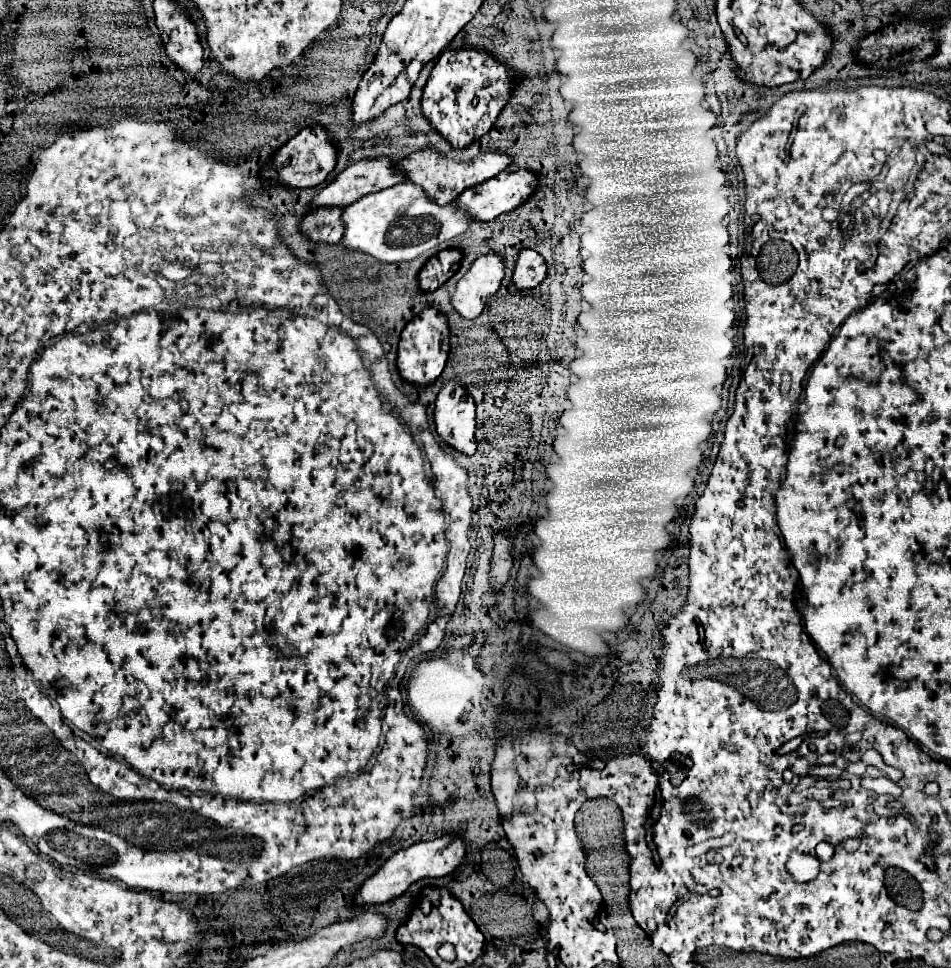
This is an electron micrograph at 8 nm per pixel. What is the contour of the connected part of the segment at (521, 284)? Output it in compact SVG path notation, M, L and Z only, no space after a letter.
M521 250L517 256L517 266L513 274L513 284L519 290L537 288L547 276L547 264L541 254L535 250Z

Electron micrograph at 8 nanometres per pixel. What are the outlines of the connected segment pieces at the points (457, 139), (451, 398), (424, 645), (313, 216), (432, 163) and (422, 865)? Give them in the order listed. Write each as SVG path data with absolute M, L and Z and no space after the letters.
M445 50L439 56L423 90L423 114L429 118L433 128L439 130L451 142L453 148L465 148L467 144L491 130L499 112L507 106L509 98L513 96L515 84L521 78L523 74L499 62L487 50Z
M445 380L435 402L437 434L455 450L475 454L475 400L455 380Z
M435 618L435 620L427 626L427 632L425 632L423 636L419 636L419 640L417 640L419 652L433 652L433 650L437 650L437 646L439 646L441 640L443 640L447 622L449 622L449 620L445 620L445 618Z
M341 208L311 210L301 222L303 234L309 236L313 242L337 244L345 232L345 226L341 224L341 212L343 212Z
M425 148L419 152L413 152L411 156L403 158L397 162L397 168L407 172L407 180L413 184L419 184L425 188L425 192L429 194L429 198L433 198L437 204L449 204L453 202L463 190L477 186L493 176L497 176L503 170L509 170L513 166L513 158L505 152L497 152L497 150L485 150L479 152L475 158L463 162L463 160L449 160L443 154L439 154L433 148Z
M453 834L435 838L435 840L427 840L427 842L417 842L417 844L409 846L407 850L399 850L377 870L375 876L365 880L365 884L359 888L359 892L355 896L355 904L357 906L383 904L383 902L389 902L389 900L405 894L407 888L417 880L443 878L461 866L461 862L465 860L465 854L467 854L465 840L461 836L453 836Z

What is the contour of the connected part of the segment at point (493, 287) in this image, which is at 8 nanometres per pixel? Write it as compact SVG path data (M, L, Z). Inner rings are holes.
M489 252L475 260L471 270L459 280L457 290L451 298L455 310L463 318L477 318L487 300L499 290L505 276L505 264L501 254Z

